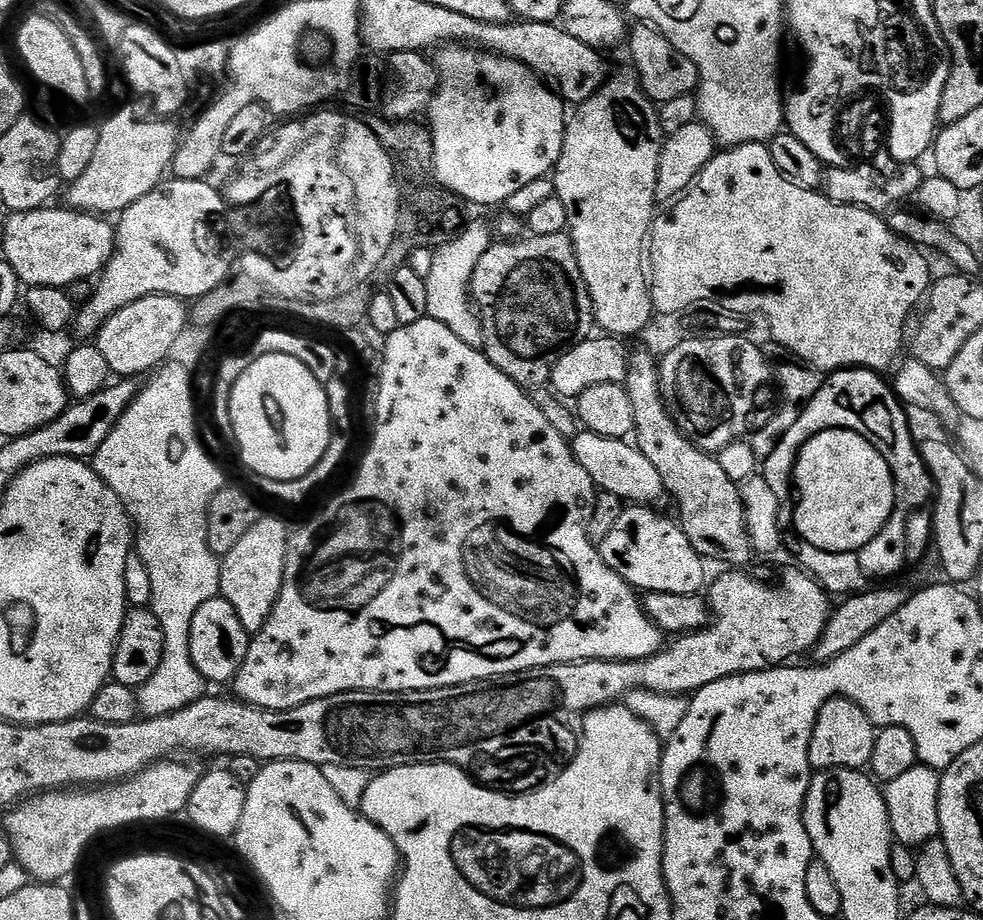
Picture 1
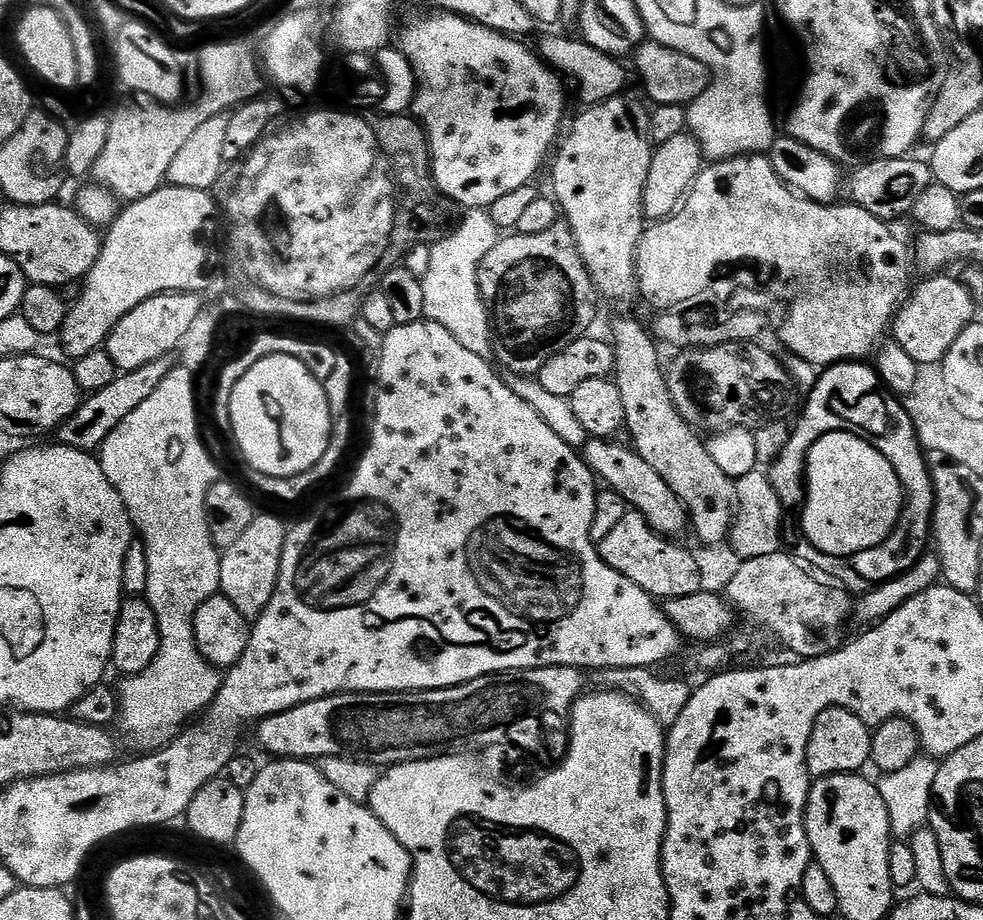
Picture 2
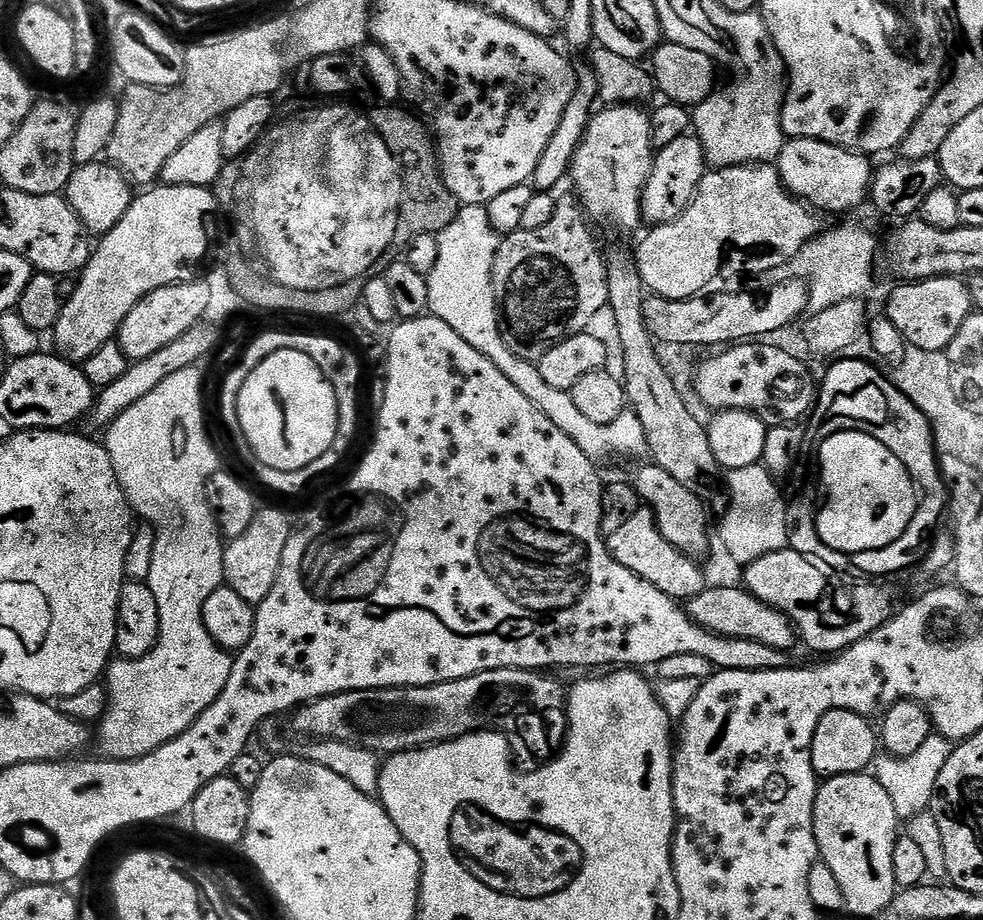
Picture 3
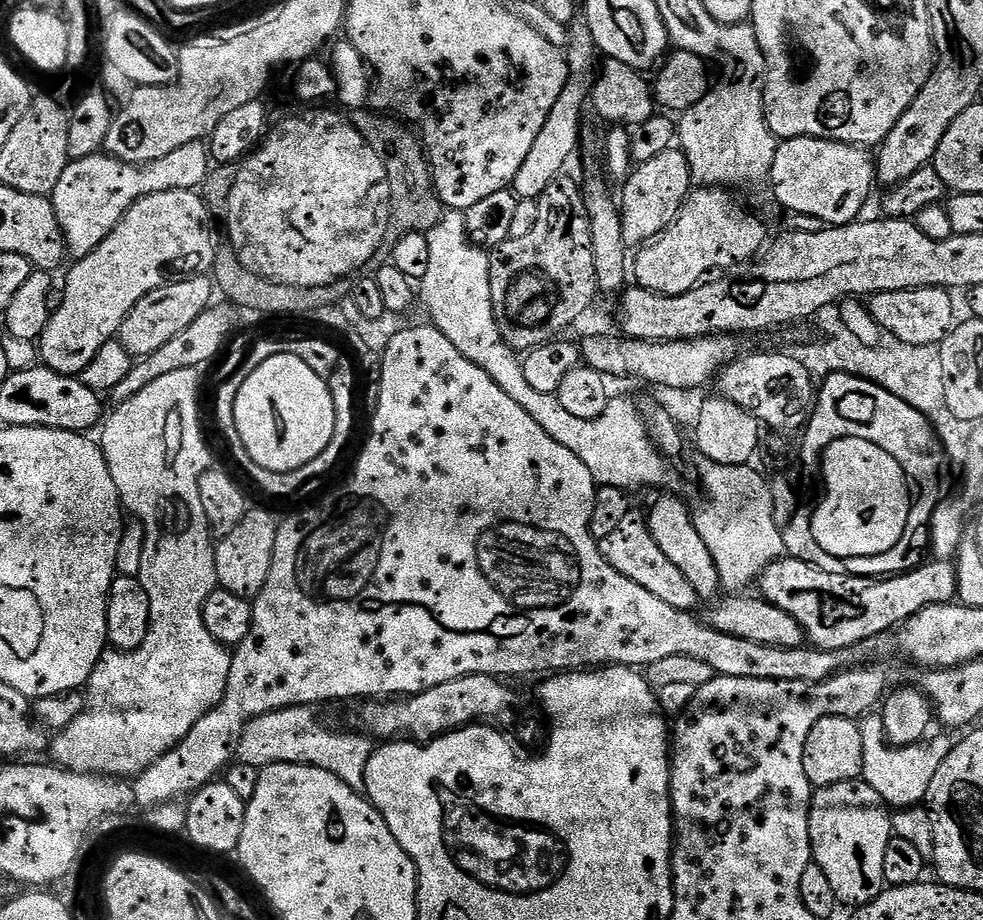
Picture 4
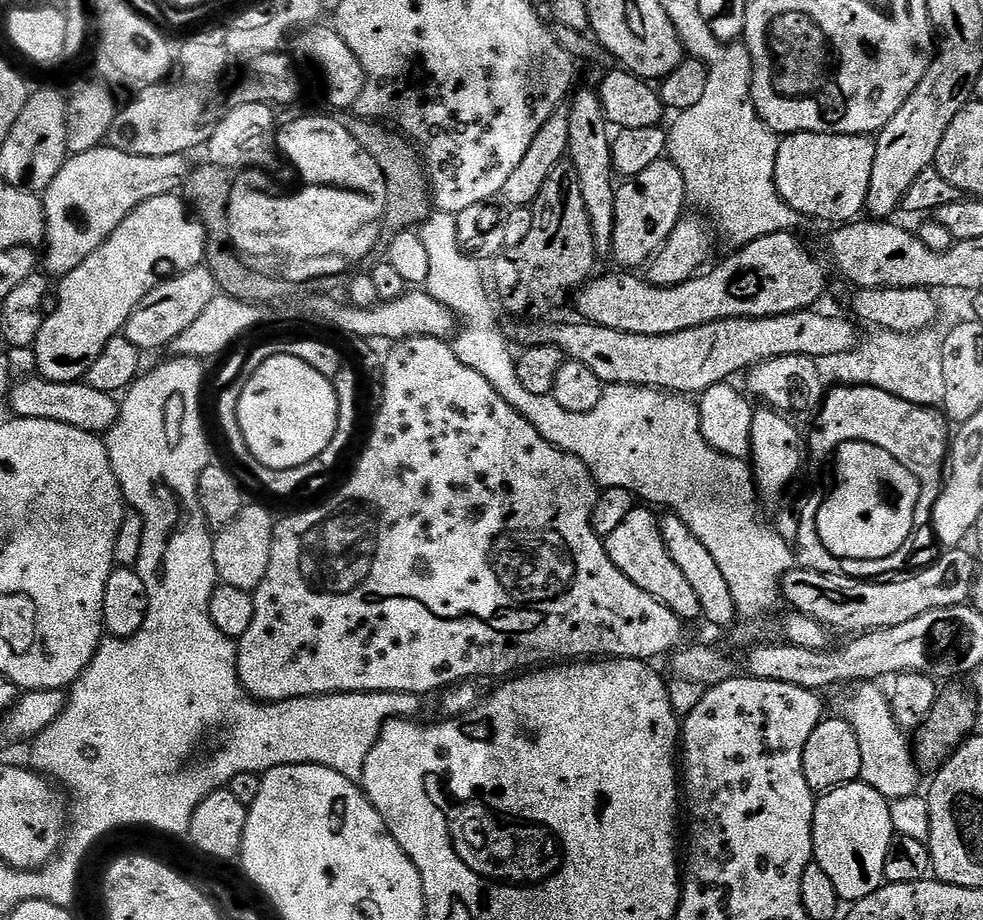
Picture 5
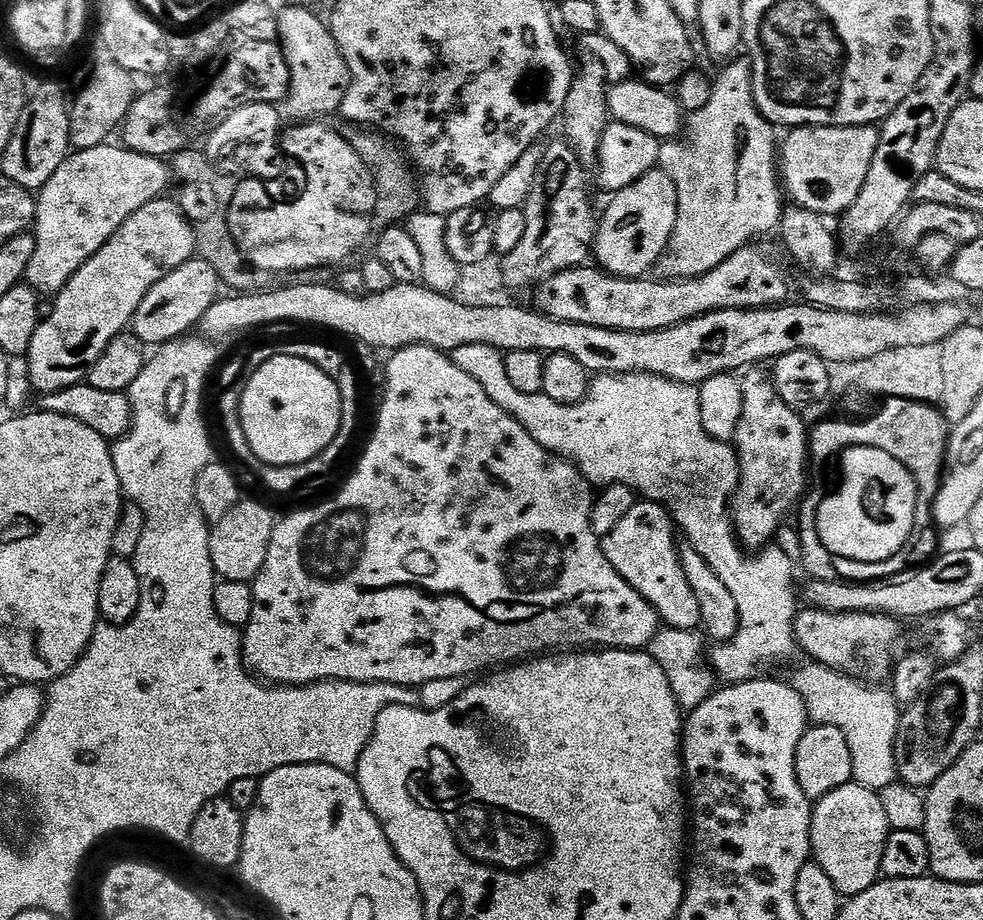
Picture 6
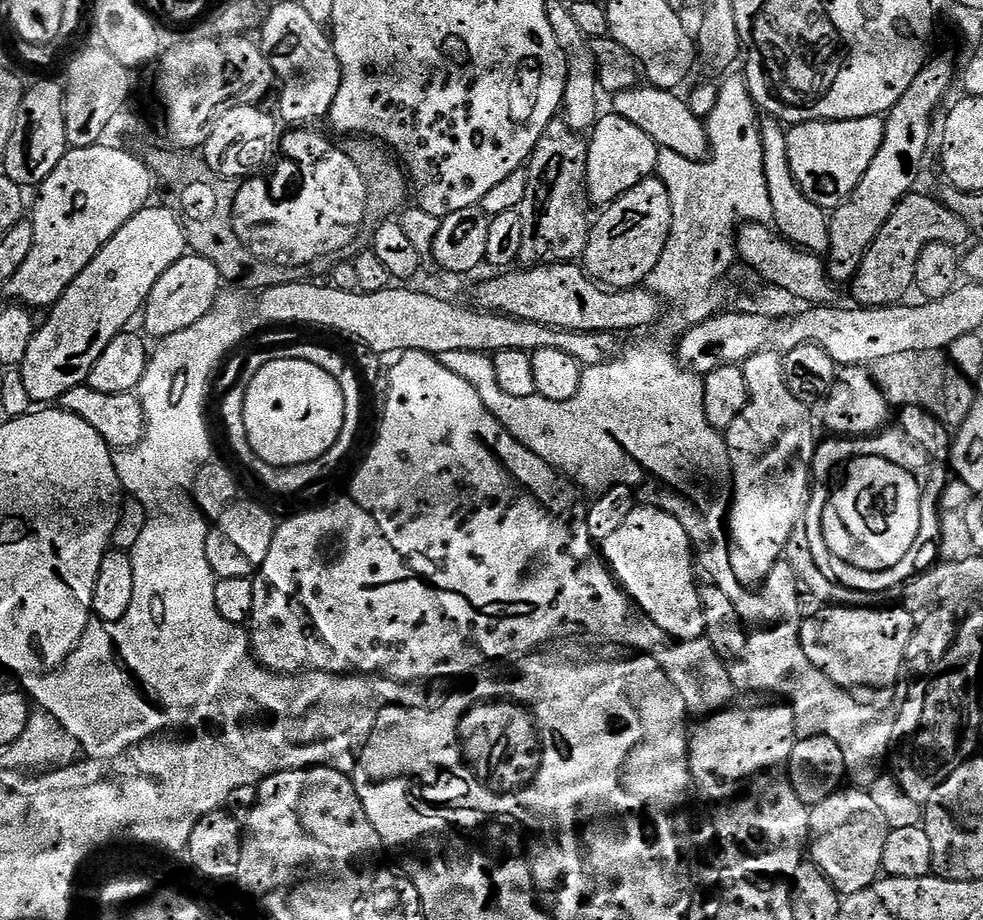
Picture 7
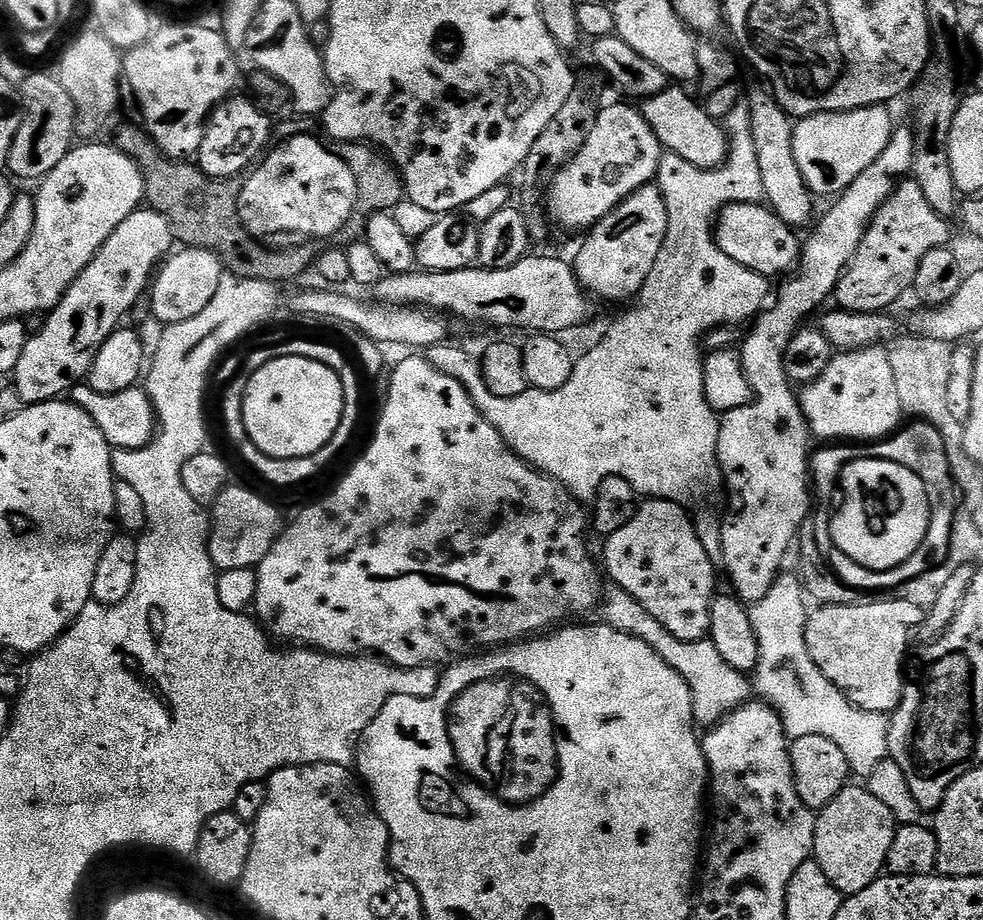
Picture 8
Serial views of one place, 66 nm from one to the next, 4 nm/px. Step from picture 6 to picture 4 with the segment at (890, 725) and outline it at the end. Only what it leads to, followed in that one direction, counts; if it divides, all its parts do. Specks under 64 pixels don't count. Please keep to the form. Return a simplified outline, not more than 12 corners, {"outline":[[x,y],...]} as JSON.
{"outline":[[863,717],[864,783],[889,809],[923,805],[953,737],[895,748]]}

